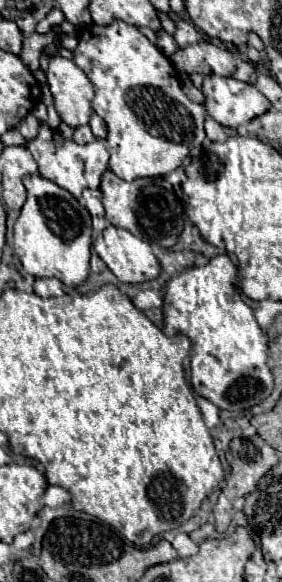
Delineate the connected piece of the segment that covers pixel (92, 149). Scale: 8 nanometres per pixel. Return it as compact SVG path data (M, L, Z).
M38 102L32 110L32 114L40 120L40 130L38 130L38 136L32 138L26 146L30 150L30 154L34 156L36 164L38 164L38 172L52 180L54 184L58 184L60 188L68 190L74 198L80 198L80 194L90 188L90 190L96 190L100 186L100 178L104 174L104 170L108 168L108 150L106 146L100 142L100 140L94 140L90 144L76 144L74 140L66 140L62 138L62 134L58 130L52 130L48 124L46 124L46 104L44 102Z

